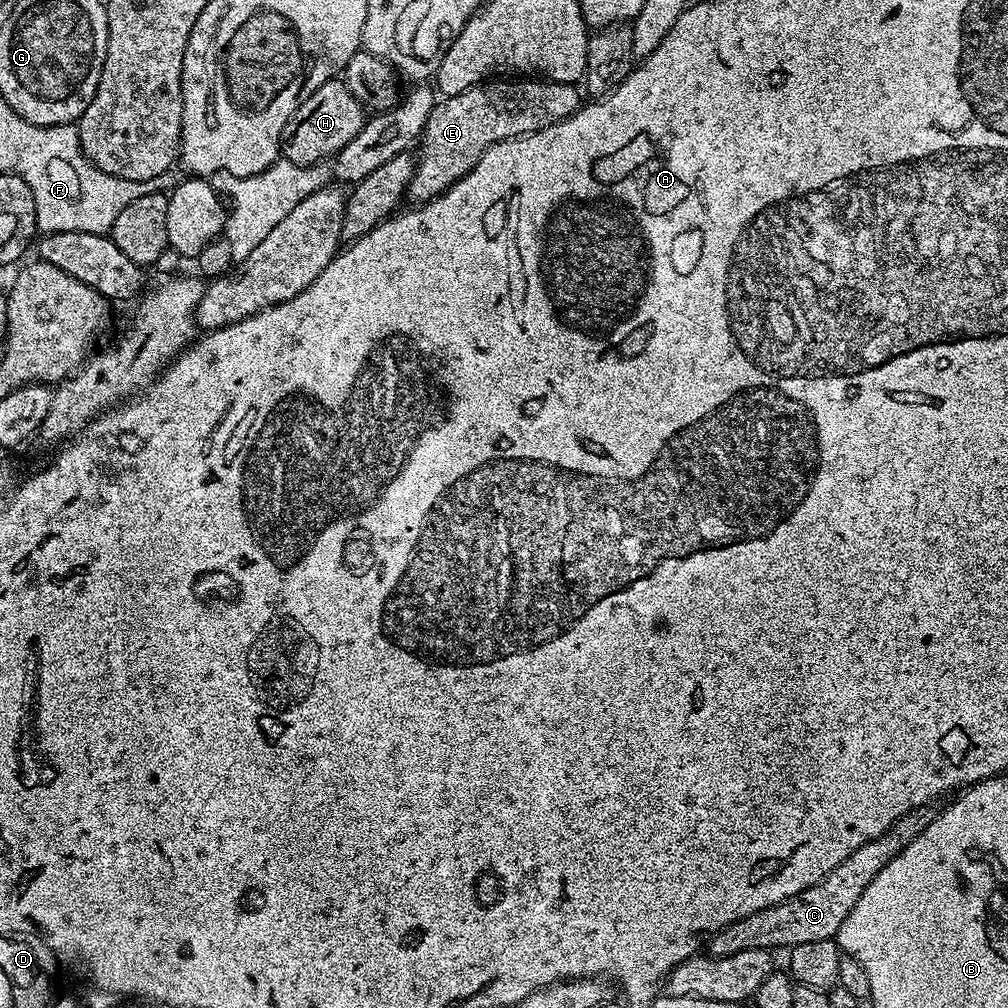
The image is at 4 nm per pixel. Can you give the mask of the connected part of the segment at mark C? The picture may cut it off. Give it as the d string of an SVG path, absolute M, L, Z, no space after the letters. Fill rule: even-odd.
M922 807L907 812L893 828L886 830L886 834L858 846L858 850L854 850L854 854L850 854L846 862L838 862L838 866L834 866L834 870L826 874L826 878L814 882L814 886L802 890L794 898L760 910L758 914L750 914L715 933L706 945L707 955L734 955L738 951L755 948L787 949L806 942L833 939L842 922L846 922L846 914L850 914L850 910L854 910L858 903L858 898L862 898L866 886L874 882L878 870L882 870L882 866L886 866L886 862L893 860L903 848L910 846L910 842L914 842L914 838L918 838L918 834L922 834L924 827L932 821L933 813L928 811L927 807Z

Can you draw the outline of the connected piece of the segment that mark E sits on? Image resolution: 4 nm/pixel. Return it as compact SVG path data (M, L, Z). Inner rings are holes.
M493 78L436 103L434 110L430 110L418 148L436 148L440 160L452 160L460 170L469 172L490 146L518 136L529 136L546 126L554 126L554 122L570 118L570 114L582 107L580 96L582 92L576 84L543 78Z

